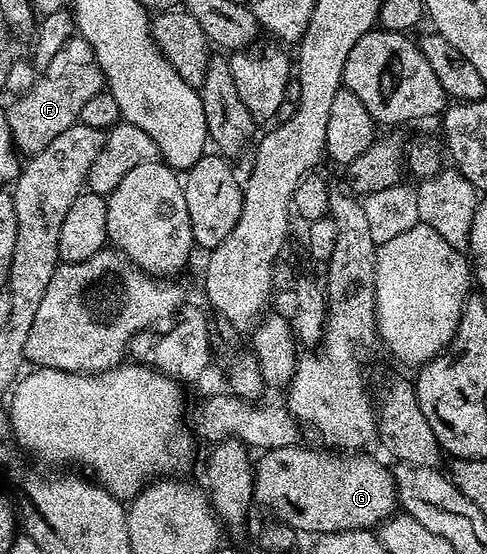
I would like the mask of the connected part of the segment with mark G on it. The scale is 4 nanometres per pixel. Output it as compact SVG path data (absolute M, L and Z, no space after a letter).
M304 444L288 445L287 447L275 447L274 449L266 449L256 458L255 461L255 480L253 482L253 495L258 506L266 505L271 512L274 513L278 522L290 525L292 529L305 533L317 533L316 535L324 535L326 533L346 533L348 529L368 529L376 530L385 524L390 517L398 512L397 504L397 484L393 481L392 468L381 461L376 461L373 457L368 457L365 451L330 451L325 447L316 447L317 449L304 449Z

